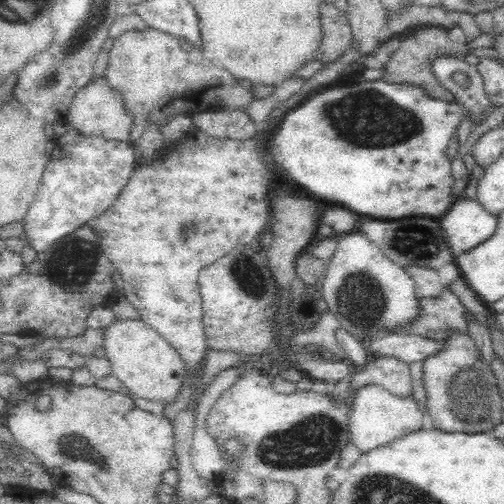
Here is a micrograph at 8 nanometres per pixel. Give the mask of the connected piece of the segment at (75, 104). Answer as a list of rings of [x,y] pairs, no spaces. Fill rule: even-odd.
[[[103,76],[90,82],[74,96],[70,111],[66,116],[66,124],[86,136],[101,136],[104,139],[123,142],[128,141],[134,117],[130,111],[124,109],[122,95],[116,89],[112,89],[106,77]]]

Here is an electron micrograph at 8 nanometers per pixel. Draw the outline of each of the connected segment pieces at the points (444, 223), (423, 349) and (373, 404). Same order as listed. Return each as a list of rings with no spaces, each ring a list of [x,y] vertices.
[[[462,194],[440,218],[444,238],[454,256],[471,251],[496,231],[497,216],[484,210],[471,194]]]
[[[388,333],[371,340],[372,354],[392,356],[407,364],[423,362],[443,347],[443,341],[424,338],[417,334]]]
[[[368,385],[360,387],[356,397],[349,407],[349,432],[352,442],[362,450],[372,450],[389,443],[395,438],[407,435],[409,432],[428,426],[424,422],[425,413],[410,396],[398,397],[382,386]]]

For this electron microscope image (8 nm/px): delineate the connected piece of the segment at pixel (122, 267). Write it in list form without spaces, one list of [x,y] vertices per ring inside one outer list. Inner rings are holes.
[[[193,131],[166,156],[166,160],[136,166],[114,204],[88,224],[96,233],[106,257],[124,279],[124,295],[140,313],[141,319],[178,351],[185,363],[186,374],[194,379],[199,379],[203,373],[208,348],[203,331],[198,272],[230,254],[238,244],[252,246],[256,240],[254,245],[257,245],[258,236],[268,230],[270,224],[267,196],[273,188],[272,176],[275,174],[266,168],[260,157],[256,140],[218,139],[202,131]]]

